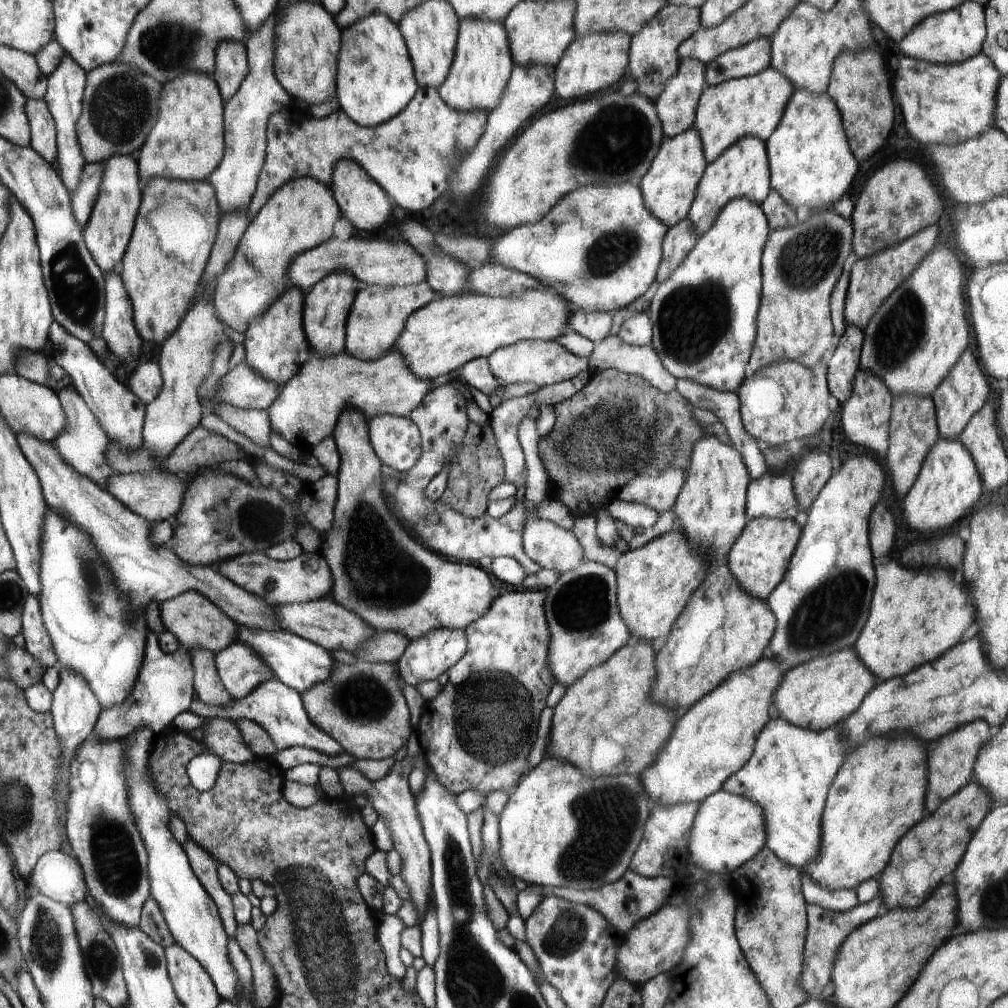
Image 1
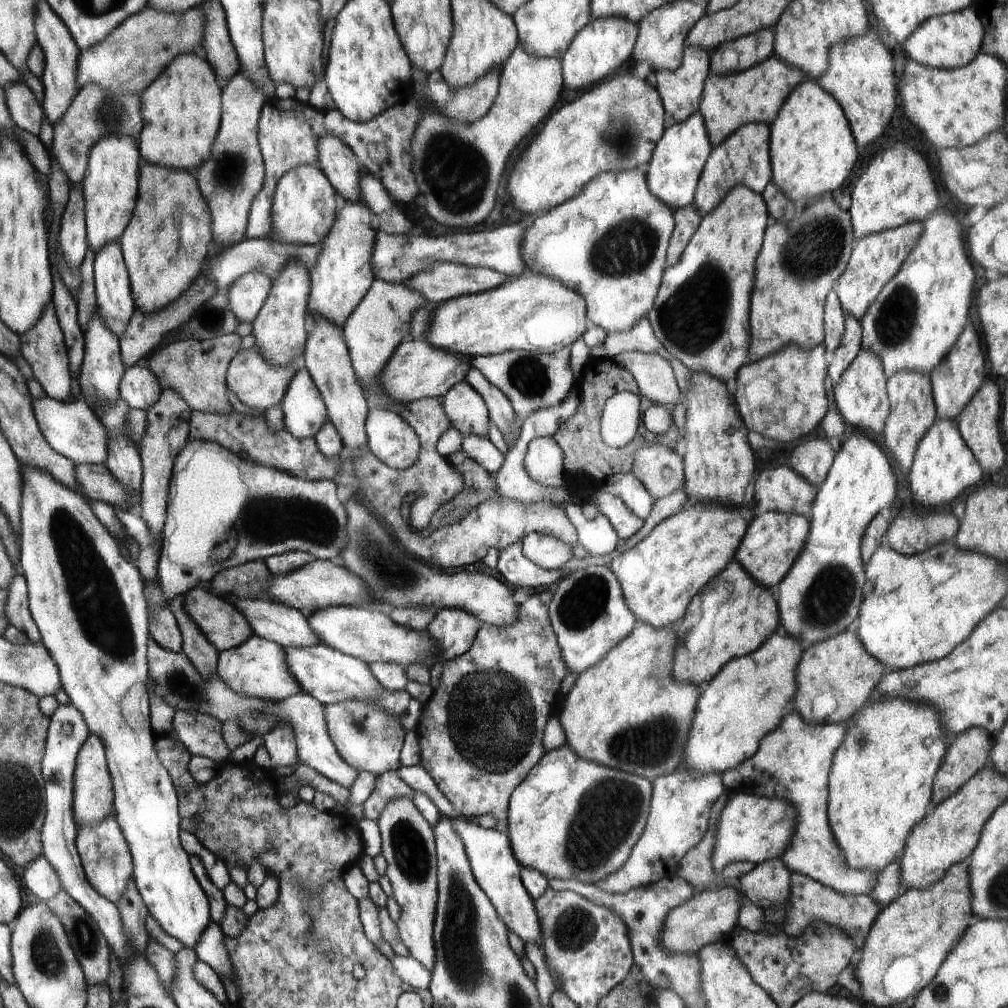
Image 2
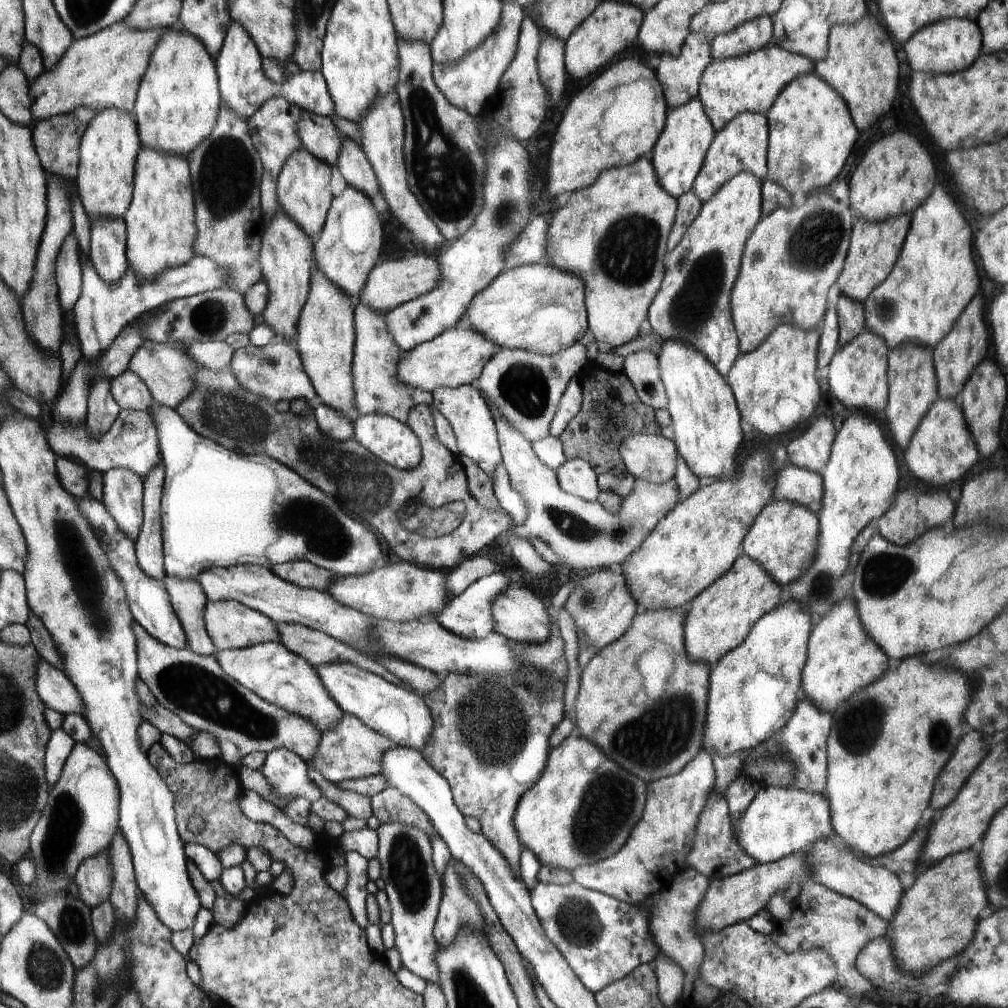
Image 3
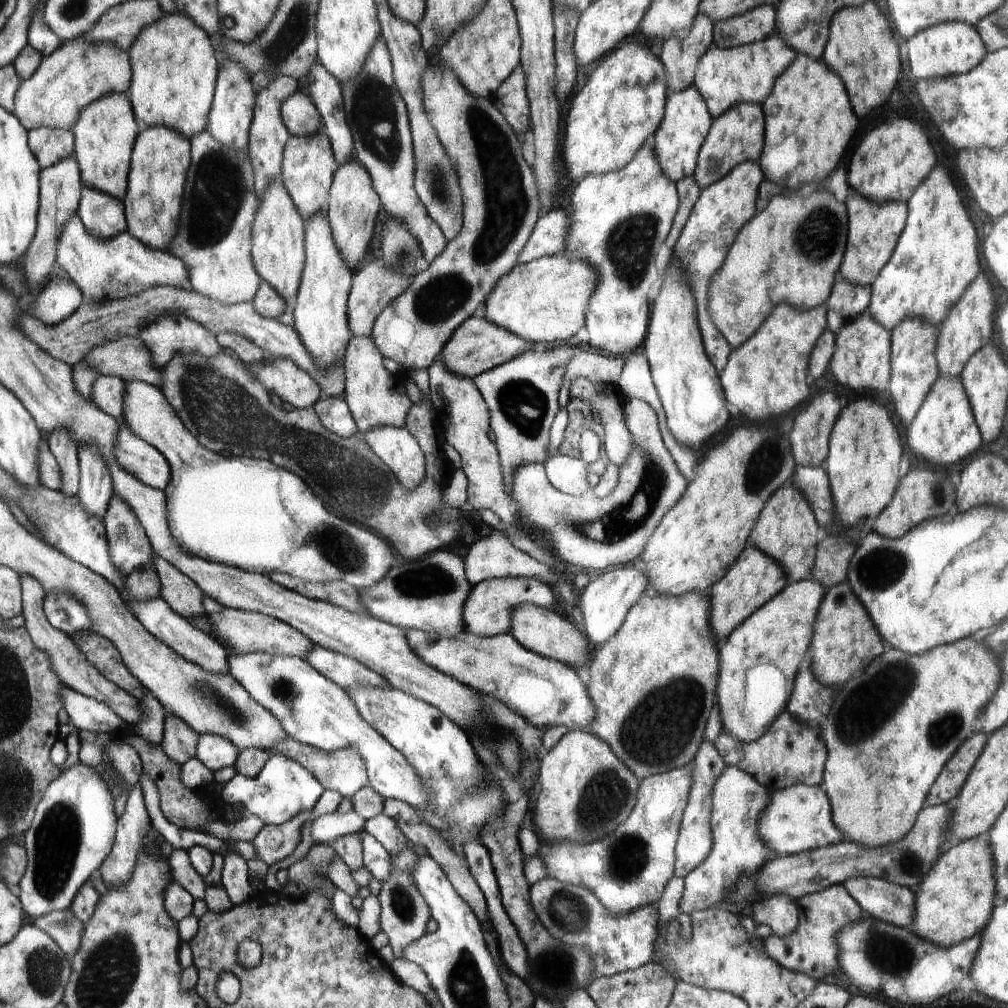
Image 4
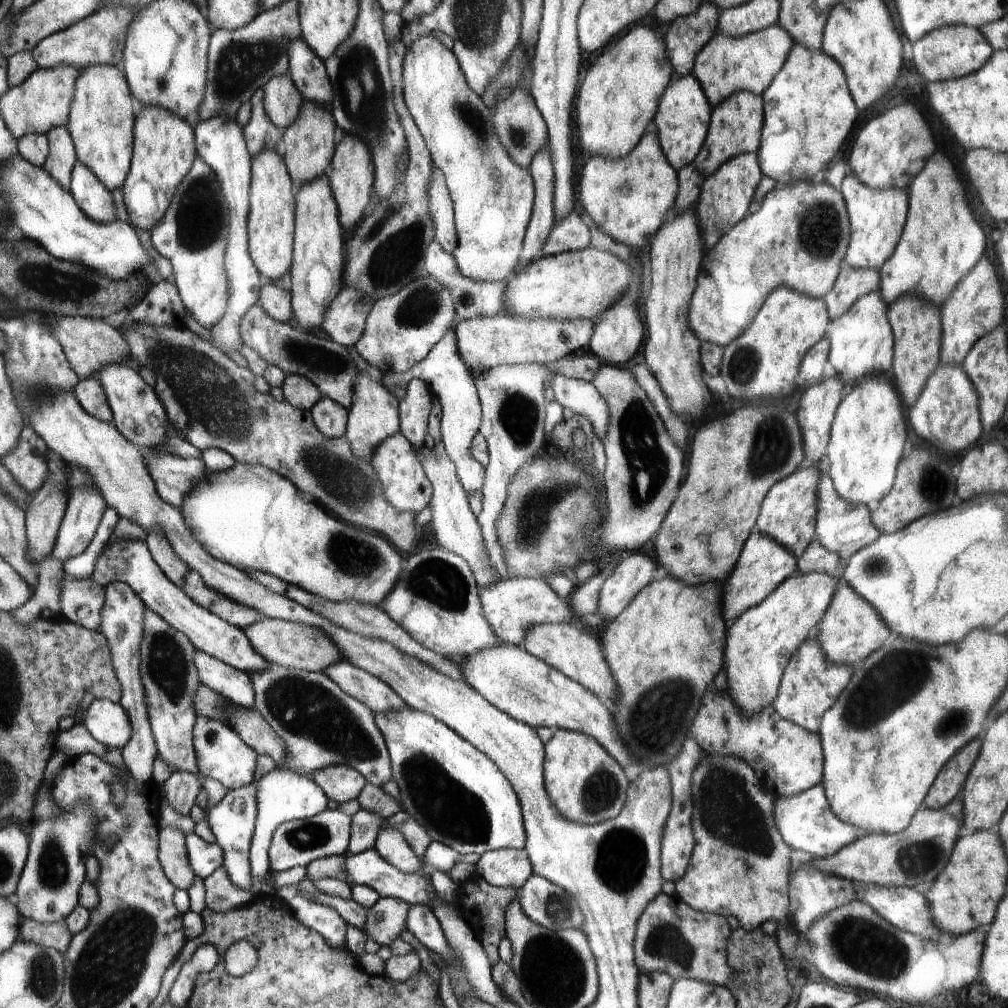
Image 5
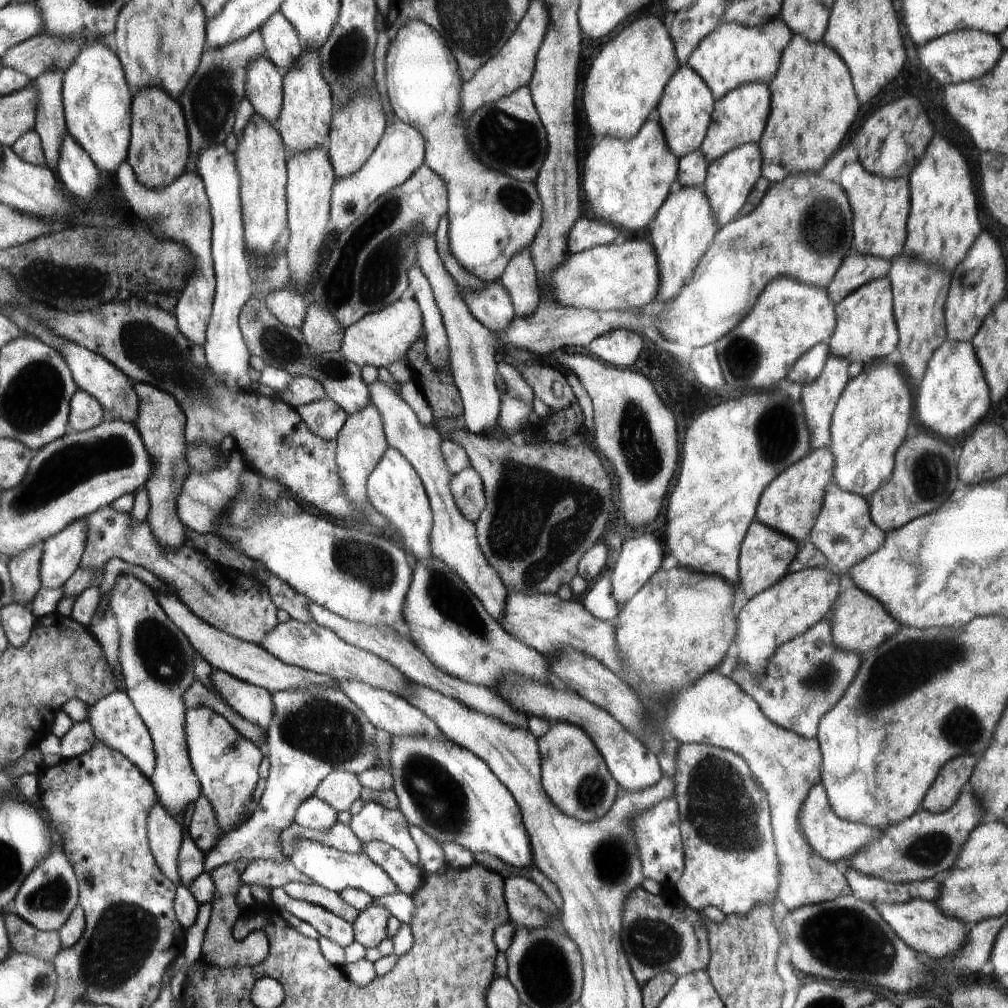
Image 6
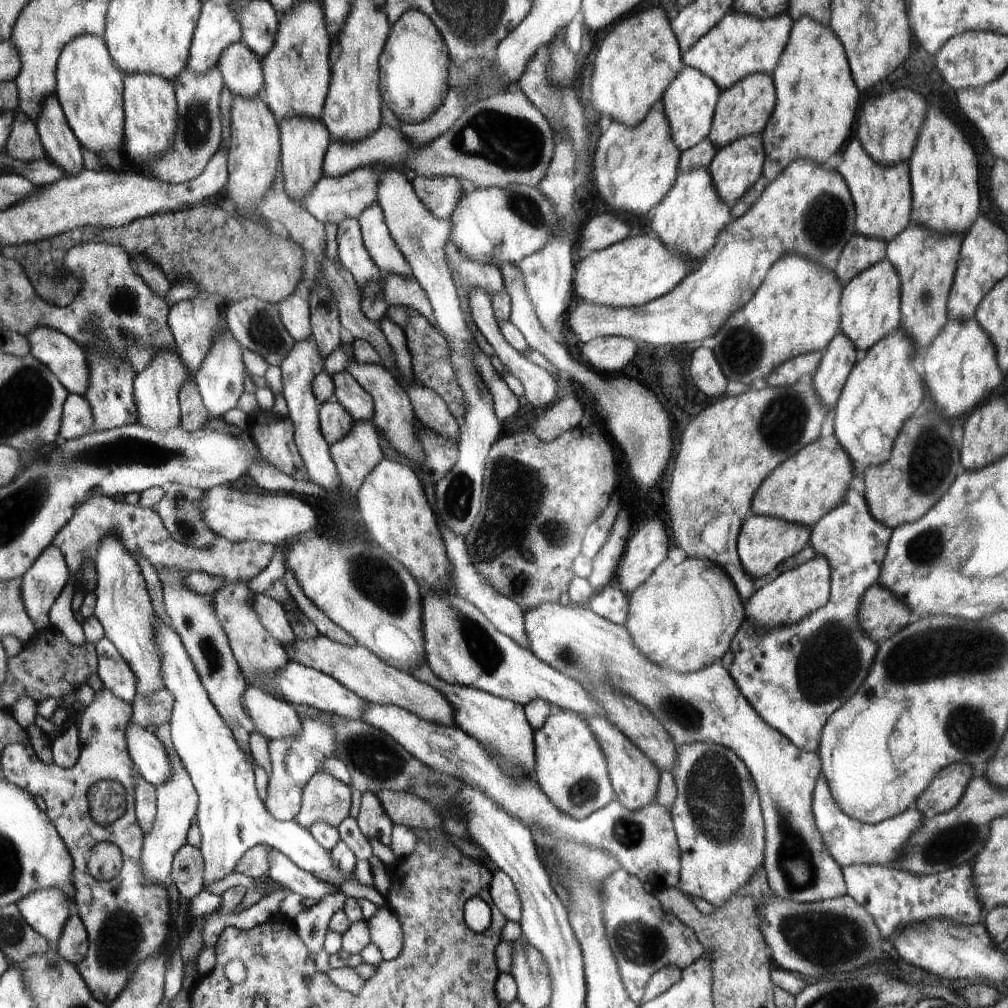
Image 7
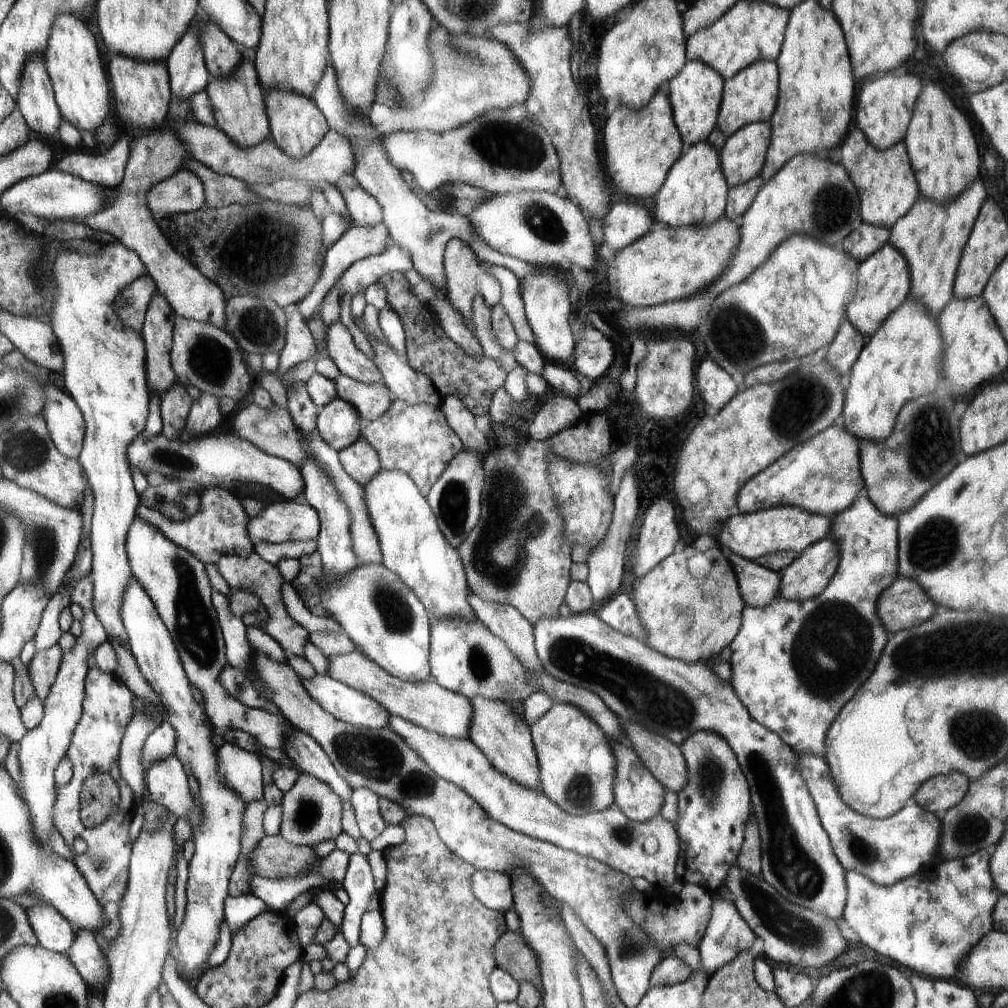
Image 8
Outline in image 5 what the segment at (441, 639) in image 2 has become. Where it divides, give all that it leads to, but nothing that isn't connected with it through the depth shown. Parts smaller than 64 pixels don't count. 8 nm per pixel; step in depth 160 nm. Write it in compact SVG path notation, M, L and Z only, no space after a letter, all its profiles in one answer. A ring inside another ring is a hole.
M514 577L500 579L497 583L480 590L483 615L490 622L500 642L523 646L523 640L530 628L540 623L577 623L570 605L561 598L544 579Z

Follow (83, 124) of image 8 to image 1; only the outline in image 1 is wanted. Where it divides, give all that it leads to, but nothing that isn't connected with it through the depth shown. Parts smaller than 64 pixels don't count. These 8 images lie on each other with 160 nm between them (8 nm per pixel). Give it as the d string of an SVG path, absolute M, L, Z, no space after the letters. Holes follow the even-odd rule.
M114 155L104 161L105 171L100 185L99 198L95 202L91 218L83 227L87 247L104 275L121 267L123 256L130 242L137 212L141 203L141 178L136 162L128 155Z

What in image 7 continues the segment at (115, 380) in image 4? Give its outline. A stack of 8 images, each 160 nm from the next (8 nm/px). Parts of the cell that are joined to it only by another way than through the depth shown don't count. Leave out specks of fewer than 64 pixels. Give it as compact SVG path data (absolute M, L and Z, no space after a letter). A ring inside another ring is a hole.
M76 393L67 396L63 404L60 439L77 439L87 435L94 428L94 413L87 398Z

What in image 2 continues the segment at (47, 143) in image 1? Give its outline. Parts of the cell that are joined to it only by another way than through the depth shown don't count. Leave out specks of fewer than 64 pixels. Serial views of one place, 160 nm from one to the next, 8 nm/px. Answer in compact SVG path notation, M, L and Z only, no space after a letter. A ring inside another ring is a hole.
M12 83L4 89L7 92L7 107L11 111L11 119L25 131L31 132L34 136L39 136L43 127L43 120L46 119L46 113L43 107L36 100L35 93L24 83Z

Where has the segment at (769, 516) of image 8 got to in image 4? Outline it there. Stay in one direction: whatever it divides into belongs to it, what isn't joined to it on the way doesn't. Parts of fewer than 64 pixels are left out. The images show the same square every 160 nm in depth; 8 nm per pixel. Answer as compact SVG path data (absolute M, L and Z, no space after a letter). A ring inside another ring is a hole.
M749 542L740 554L740 560L736 560L736 568L731 568L716 583L716 588L709 591L710 626L714 629L717 643L724 644L724 640L732 634L732 631L746 622L760 607L774 599L787 586L788 581L786 570L774 558Z

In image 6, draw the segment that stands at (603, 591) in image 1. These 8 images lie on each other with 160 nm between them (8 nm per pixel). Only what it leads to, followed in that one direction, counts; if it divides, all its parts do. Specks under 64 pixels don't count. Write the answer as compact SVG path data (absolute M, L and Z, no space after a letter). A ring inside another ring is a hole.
M632 536L624 542L611 571L611 583L618 604L622 606L636 594L658 571L662 564L662 548L650 536Z

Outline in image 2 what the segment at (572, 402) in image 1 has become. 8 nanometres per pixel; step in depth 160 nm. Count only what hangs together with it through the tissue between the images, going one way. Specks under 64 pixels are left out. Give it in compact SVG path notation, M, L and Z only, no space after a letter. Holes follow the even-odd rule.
M607 357L590 358L583 364L578 373L578 389L579 389L579 405L577 411L554 434L555 441L562 449L564 458L565 477L569 489L579 493L584 501L593 501L595 493L599 493L599 485L616 474L624 474L634 470L634 463L630 461L633 454L635 460L635 452L642 447L648 445L662 444L667 446L671 451L675 450L676 442L676 425L672 425L670 430L664 435L655 435L645 428L643 424L643 412L651 405L651 402L644 396L639 397L641 422L638 432L630 444L626 447L616 448L608 446L601 437L601 414L606 399L614 392L630 391L638 393L637 381L634 377L616 362Z

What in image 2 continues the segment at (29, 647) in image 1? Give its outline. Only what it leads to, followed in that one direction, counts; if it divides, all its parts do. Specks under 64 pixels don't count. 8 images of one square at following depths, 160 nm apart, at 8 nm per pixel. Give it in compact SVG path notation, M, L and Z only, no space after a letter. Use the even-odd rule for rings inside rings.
M17 574L6 590L8 591L7 621L25 632L31 642L40 642L42 634L31 615L26 578Z

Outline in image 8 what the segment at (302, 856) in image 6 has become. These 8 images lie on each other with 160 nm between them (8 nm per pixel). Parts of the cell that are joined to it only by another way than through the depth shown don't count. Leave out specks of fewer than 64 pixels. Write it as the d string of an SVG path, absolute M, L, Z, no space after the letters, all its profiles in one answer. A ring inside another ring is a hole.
M133 579L128 584L126 595L123 599L122 616L124 628L127 629L128 647L134 656L137 666L150 688L158 694L160 702L166 708L166 720L174 732L176 732L176 754L175 756L183 762L183 768L188 768L188 772L196 778L200 787L199 798L203 802L204 818L200 823L198 832L193 834L195 852L188 866L188 880L186 885L186 912L184 920L178 929L176 942L180 949L178 963L181 963L186 972L184 980L190 982L194 974L197 974L204 962L206 962L215 942L218 941L221 923L226 920L226 900L230 896L230 881L232 872L235 872L236 864L239 863L239 856L242 854L242 837L244 820L246 819L247 804L240 797L238 792L228 788L224 784L223 773L220 772L219 748L212 743L212 728L208 728L208 717L205 709L198 704L198 700L192 694L192 684L184 672L183 660L179 656L178 646L171 636L170 630L164 625L159 613L156 612L155 604L148 597L146 590L140 585L138 580Z

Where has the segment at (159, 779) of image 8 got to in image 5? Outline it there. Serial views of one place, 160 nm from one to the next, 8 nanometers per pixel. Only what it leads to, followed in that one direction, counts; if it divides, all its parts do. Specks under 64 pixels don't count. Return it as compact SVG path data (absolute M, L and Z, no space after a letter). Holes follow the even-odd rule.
M94 699L85 710L82 724L96 741L112 748L126 746L134 736L126 709L108 699Z

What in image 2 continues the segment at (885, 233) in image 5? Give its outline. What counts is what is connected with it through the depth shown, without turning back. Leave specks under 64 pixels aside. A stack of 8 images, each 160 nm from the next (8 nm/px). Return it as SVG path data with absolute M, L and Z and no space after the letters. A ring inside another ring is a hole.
M912 221L895 229L855 239L846 268L833 286L833 291L846 314L861 320L884 285L896 276L904 260L920 240L922 231L922 221Z

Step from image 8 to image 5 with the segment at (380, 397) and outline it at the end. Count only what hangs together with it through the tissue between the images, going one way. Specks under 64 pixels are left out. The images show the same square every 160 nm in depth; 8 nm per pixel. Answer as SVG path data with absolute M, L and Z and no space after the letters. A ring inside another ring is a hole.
M255 303L241 318L239 331L242 342L253 348L269 365L279 366L286 376L297 374L306 377L316 385L322 397L331 398L346 410L352 406L358 369L344 345L323 334L293 328L287 322L277 321L269 317L259 303Z

